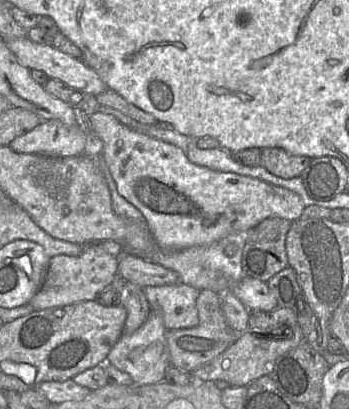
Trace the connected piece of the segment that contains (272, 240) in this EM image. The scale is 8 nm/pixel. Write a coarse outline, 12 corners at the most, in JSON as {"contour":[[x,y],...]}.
{"contour":[[269,217],[250,230],[245,276],[267,282],[289,266],[291,223]]}

